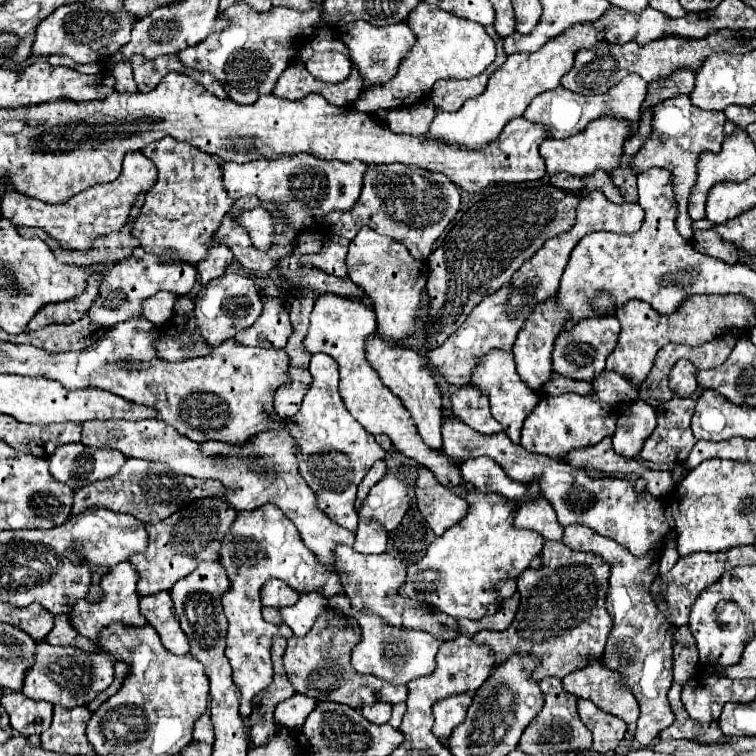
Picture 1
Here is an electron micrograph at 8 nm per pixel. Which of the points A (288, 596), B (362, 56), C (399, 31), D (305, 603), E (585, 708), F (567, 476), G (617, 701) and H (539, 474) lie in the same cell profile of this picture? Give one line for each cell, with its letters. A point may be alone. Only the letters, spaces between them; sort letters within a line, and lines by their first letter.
A
B C
D
E
F H
G

